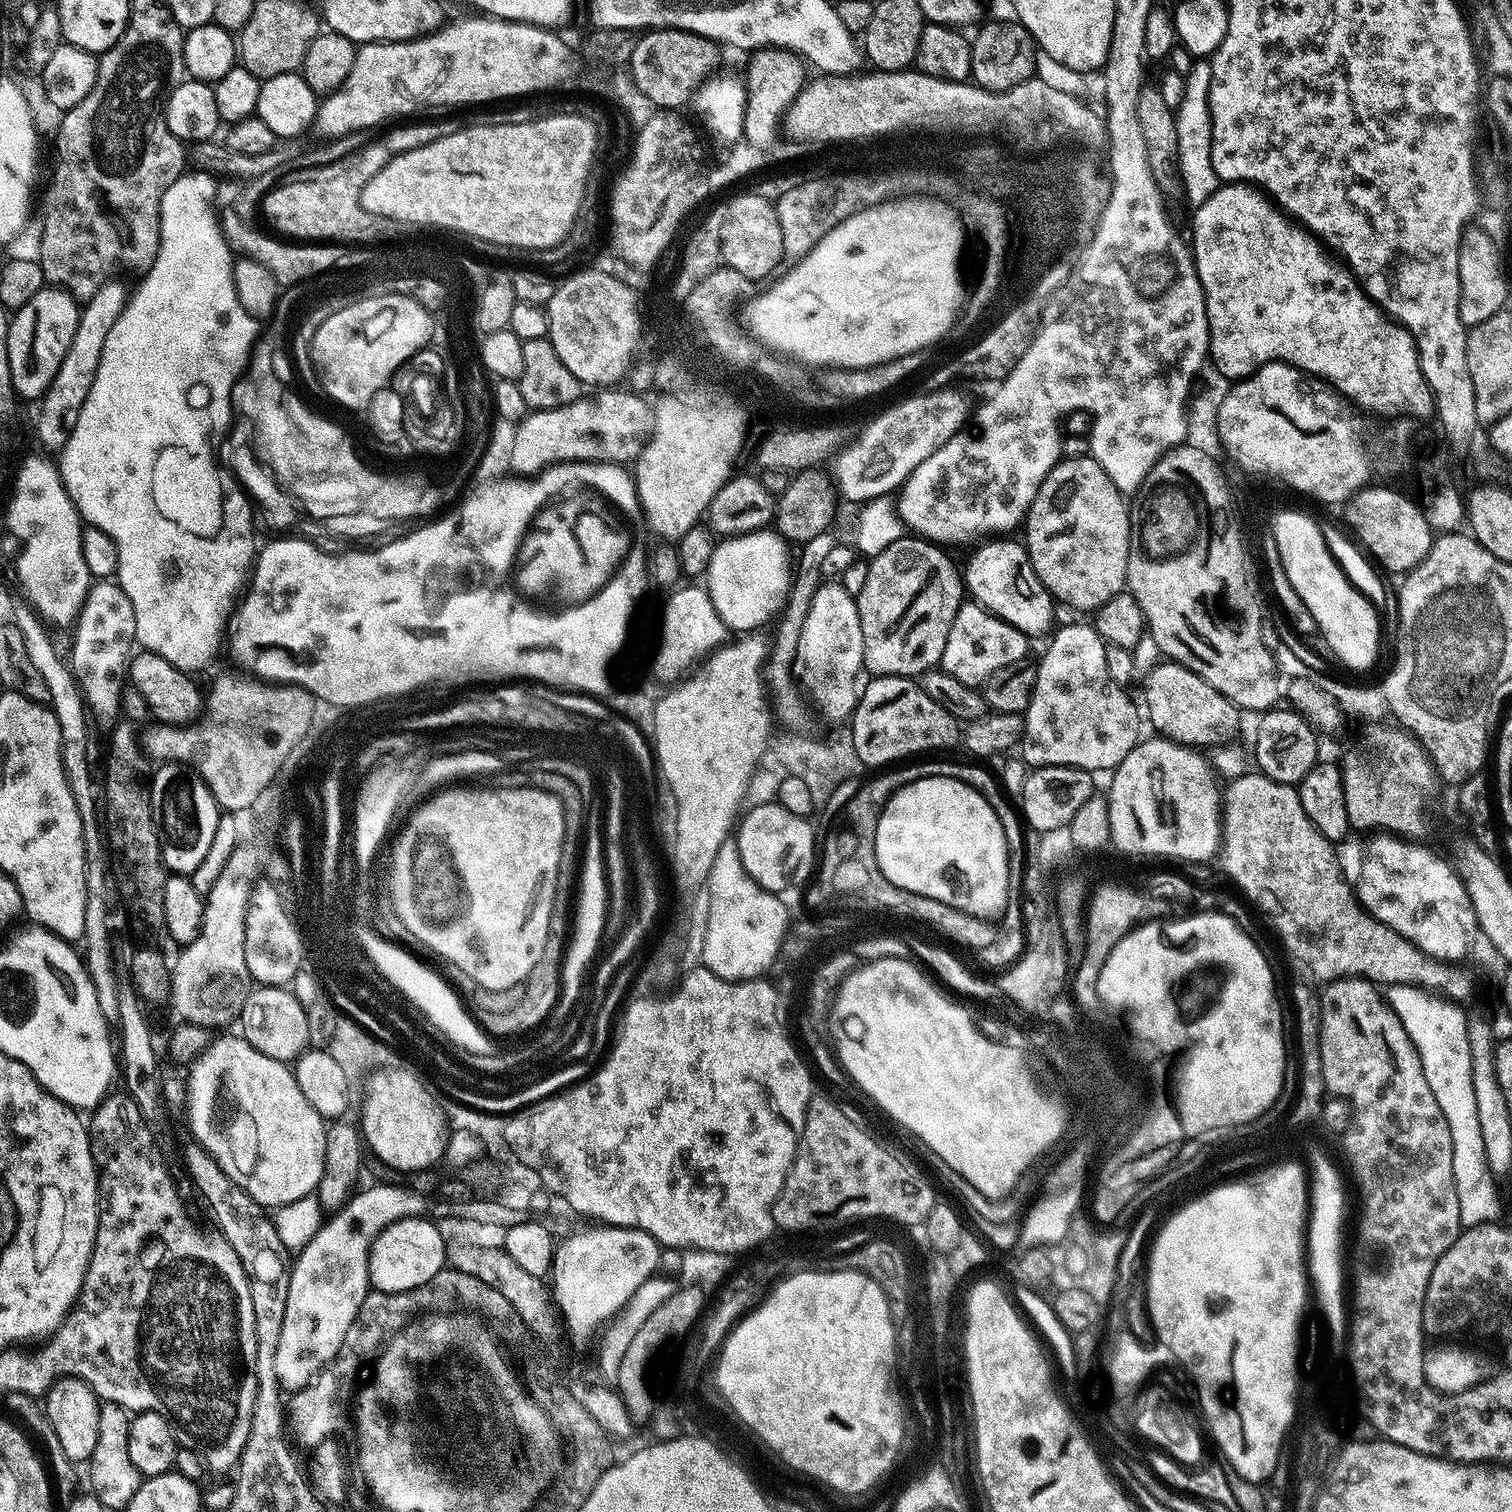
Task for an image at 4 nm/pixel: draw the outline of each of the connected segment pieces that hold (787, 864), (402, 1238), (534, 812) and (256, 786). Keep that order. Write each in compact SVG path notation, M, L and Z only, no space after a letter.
M779 802L771 803L760 804L743 813L734 832L734 847L752 881L767 892L780 894L795 880L807 881L813 875L818 860L818 836L816 840L805 817L790 814Z
M406 1217L386 1226L369 1251L369 1285L377 1292L414 1290L446 1267L442 1234L428 1218Z
M448 786L443 790L437 791L435 794L429 795L423 802L417 803L411 809L412 817L404 824L404 829L400 832L400 837L396 840L396 845L392 848L392 885L390 891L393 896L393 906L397 910L398 916L402 918L408 930L414 934L416 944L422 946L425 944L429 948L432 956L441 956L450 962L454 962L454 966L458 966L458 970L470 974L470 978L474 978L474 982L478 982L478 986L486 986L486 990L492 990L496 994L504 994L508 988L515 988L523 985L524 979L530 974L530 970L534 970L534 962L538 962L538 958L542 958L542 950L546 946L546 938L550 930L550 910L554 906L554 894L556 893L556 879L558 878L558 866L560 865L560 855L564 849L564 808L560 805L560 800L554 794L543 792L537 788L526 788L517 786L517 788L462 788L466 786Z
M220 676L212 684L212 689L207 689L206 703L202 709L202 721L204 724L191 723L187 726L173 726L170 724L157 723L156 728L152 728L147 733L146 731L142 736L142 743L144 751L148 753L149 757L156 762L175 762L177 764L185 765L197 772L201 778L206 782L206 786L214 794L216 803L220 805L221 809L227 810L229 813L234 813L235 810L240 808L241 805L249 804L258 792L268 783L268 777L272 776L275 772L276 765L280 765L280 759L284 756L285 752L293 749L299 745L300 740L305 739L309 735L308 727L312 724L312 715L316 712L318 707L317 701L310 695L305 688L297 688L294 684L273 684L271 682L261 682L255 678L244 678L242 680L238 676Z

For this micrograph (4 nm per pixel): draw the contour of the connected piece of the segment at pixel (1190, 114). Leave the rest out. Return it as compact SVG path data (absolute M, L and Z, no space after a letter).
M1200 62L1192 67L1185 80L1185 98L1179 111L1175 113L1177 130L1177 156L1179 183L1184 183L1184 196L1192 206L1204 204L1210 194L1220 187L1221 181L1210 158L1212 149L1212 119L1210 118L1210 82L1212 66L1208 62Z

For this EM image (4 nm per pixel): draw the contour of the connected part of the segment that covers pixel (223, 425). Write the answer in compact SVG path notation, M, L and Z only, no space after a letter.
M186 170L174 182L170 182L170 186L166 190L166 194L162 194L162 206L160 207L160 249L154 258L152 267L147 269L144 281L140 286L135 288L134 293L128 301L126 307L118 322L114 322L114 326L110 329L110 334L106 334L106 346L102 346L102 362L98 362L98 374L94 374L94 386L90 386L90 394L86 394L86 402L82 406L82 414L78 414L78 422L74 426L74 430L70 434L70 438L66 442L66 446L59 449L58 467L60 469L60 479L63 480L66 490L70 494L70 498L76 504L76 508L80 512L80 519L85 525L102 530L106 534L110 534L112 541L118 546L118 566L116 567L115 579L118 581L120 589L126 594L126 598L130 598L130 606L134 606L134 622L136 623L136 644L143 651L153 652L162 658L166 658L166 662L170 662L176 668L189 674L196 674L199 668L204 668L216 656L216 650L222 646L222 632L220 630L229 623L230 617L234 611L234 605L237 603L238 597L241 595L242 589L245 587L246 581L249 579L250 573L254 567L254 561L258 555L258 543L252 537L252 508L249 497L246 495L244 488L238 483L232 472L227 467L222 466L221 461L216 461L216 456L212 453L212 443L222 437L229 431L233 422L232 408L232 388L236 385L237 380L244 375L244 370L248 366L249 360L252 358L252 349L262 332L261 321L255 320L250 314L246 314L246 310L242 310L242 302L238 302L238 294L234 290L234 278L232 277L232 265L234 263L234 252L228 247L227 238L223 234L221 228L221 217L218 215L216 204L216 183L217 177L208 173L197 170Z

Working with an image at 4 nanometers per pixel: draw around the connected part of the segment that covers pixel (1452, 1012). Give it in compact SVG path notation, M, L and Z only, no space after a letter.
M1409 984L1387 985L1386 999L1388 1005L1398 1014L1406 1034L1410 1034L1410 1042L1414 1042L1414 1050L1418 1050L1418 1058L1422 1062L1422 1074L1426 1074L1426 1082L1446 1118L1446 1126L1450 1126L1450 1138L1454 1142L1454 1182L1458 1190L1460 1223L1465 1229L1491 1224L1500 1218L1500 1200L1496 1194L1498 1180L1487 1166L1486 1151L1482 1144L1482 1129L1478 1126L1477 1103L1471 1078L1470 1024L1468 1028L1468 1020L1464 1017L1465 1009L1434 992Z

